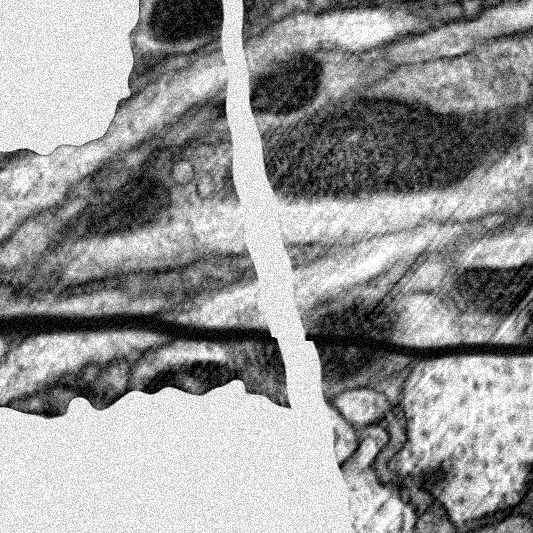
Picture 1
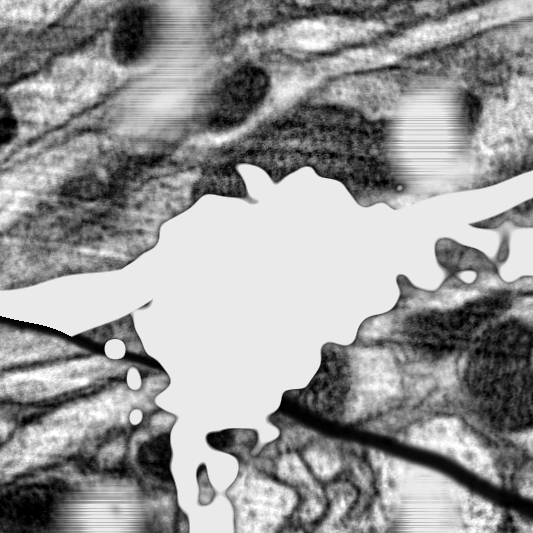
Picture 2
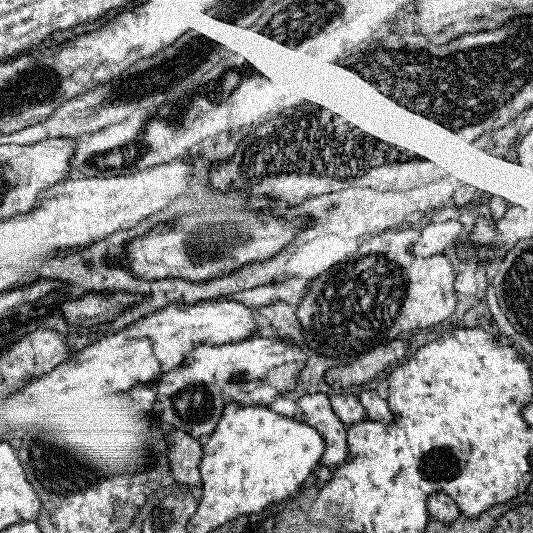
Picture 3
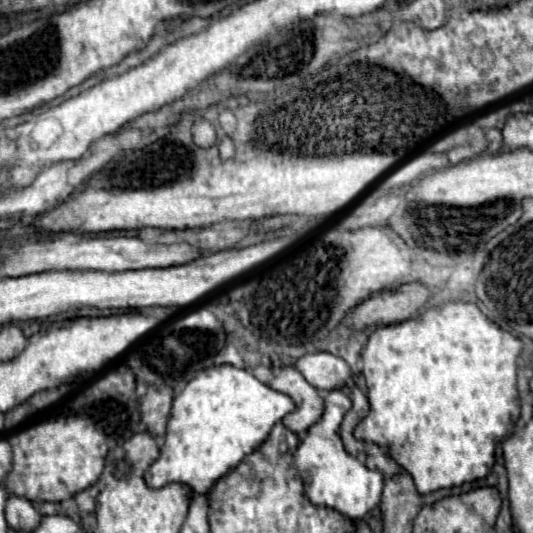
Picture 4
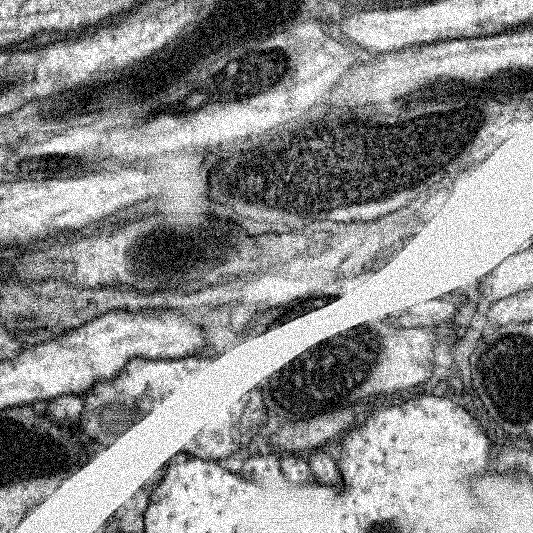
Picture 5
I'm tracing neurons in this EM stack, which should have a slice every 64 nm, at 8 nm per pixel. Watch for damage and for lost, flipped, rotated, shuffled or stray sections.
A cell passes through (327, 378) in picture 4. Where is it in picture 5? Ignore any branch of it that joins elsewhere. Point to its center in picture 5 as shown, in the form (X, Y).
(294, 471)

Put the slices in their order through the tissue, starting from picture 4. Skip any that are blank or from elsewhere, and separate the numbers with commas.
4, 1, 2, 3, 5

